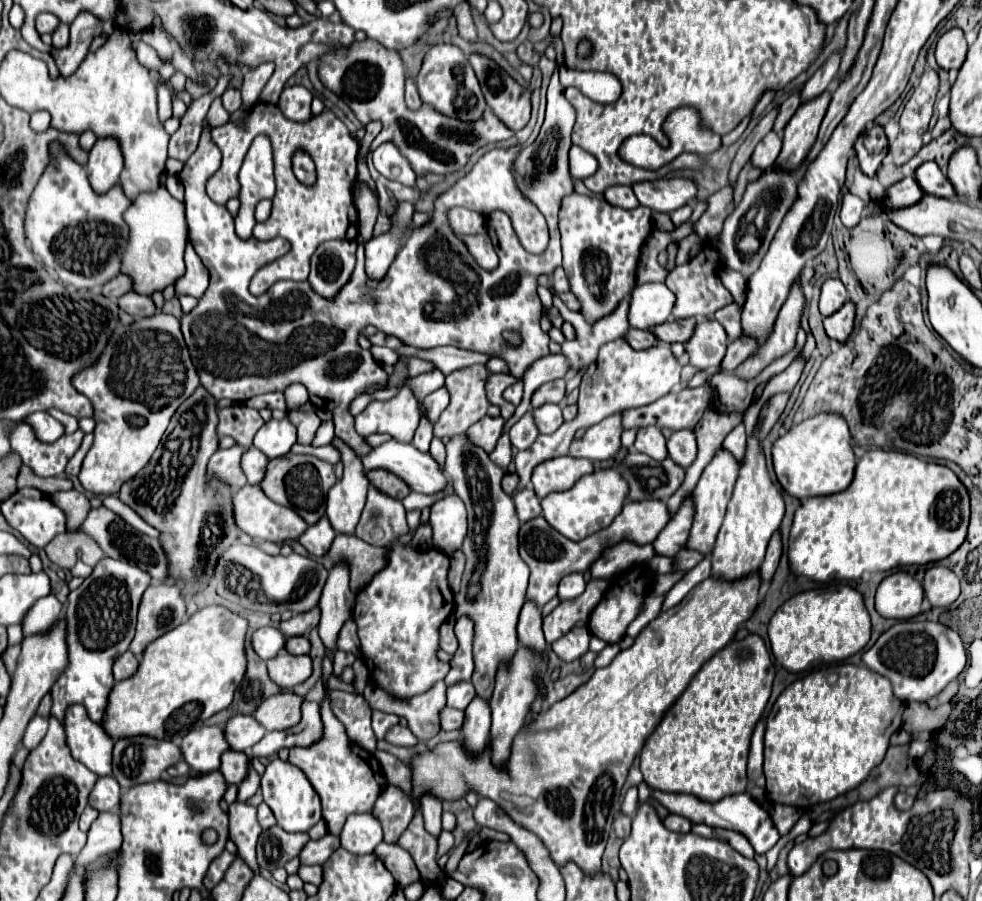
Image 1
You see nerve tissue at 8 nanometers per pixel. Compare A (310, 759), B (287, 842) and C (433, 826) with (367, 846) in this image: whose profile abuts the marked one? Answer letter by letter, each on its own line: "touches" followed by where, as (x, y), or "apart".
A: touches (350, 815)
B: apart
C: apart

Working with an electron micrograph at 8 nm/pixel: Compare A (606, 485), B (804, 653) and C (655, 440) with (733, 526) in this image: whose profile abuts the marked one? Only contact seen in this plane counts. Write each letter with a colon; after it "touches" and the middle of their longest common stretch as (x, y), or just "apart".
A: apart
B: apart
C: apart

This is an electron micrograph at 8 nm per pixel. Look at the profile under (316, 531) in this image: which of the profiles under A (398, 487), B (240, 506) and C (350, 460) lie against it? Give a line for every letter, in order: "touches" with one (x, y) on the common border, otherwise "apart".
A: apart
B: touches (302, 533)
C: touches (330, 524)

